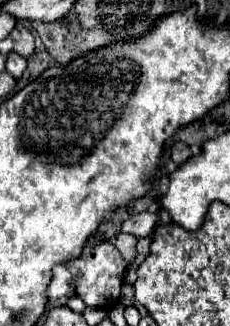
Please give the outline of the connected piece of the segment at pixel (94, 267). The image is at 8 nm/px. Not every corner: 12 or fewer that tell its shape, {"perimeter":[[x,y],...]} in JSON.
{"perimeter":[[102,241],[66,261],[76,295],[96,309],[118,305],[126,263]]}

